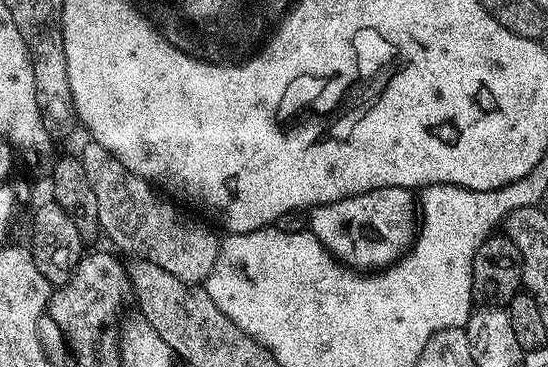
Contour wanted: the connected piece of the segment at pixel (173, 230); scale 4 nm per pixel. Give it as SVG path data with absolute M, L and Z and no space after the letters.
M91 141L85 143L84 152L79 152L78 158L82 161L82 169L86 169L86 181L90 181L90 189L94 189L94 197L98 200L98 221L103 238L108 238L121 256L132 255L133 260L152 262L179 281L203 284L214 269L220 252L217 232L207 231L203 222L187 219L175 202L158 193L147 179L126 169L110 149L102 149L102 145Z

